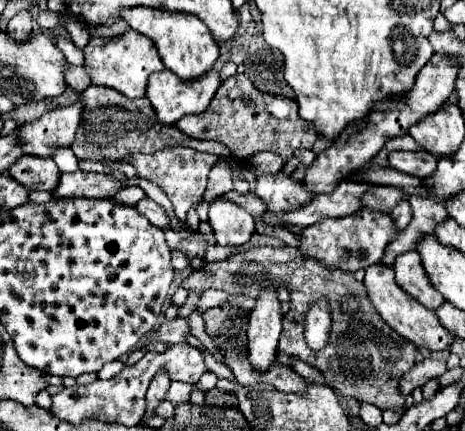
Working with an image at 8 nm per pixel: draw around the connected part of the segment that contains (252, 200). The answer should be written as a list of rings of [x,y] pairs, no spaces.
[[[231,190],[231,192],[225,194],[225,198],[233,200],[233,202],[239,204],[239,206],[243,206],[243,208],[249,210],[249,214],[253,214],[253,216],[263,216],[263,214],[267,212],[265,200],[261,200],[259,196],[251,194],[251,192],[247,192],[247,194],[237,194],[237,190]]]

